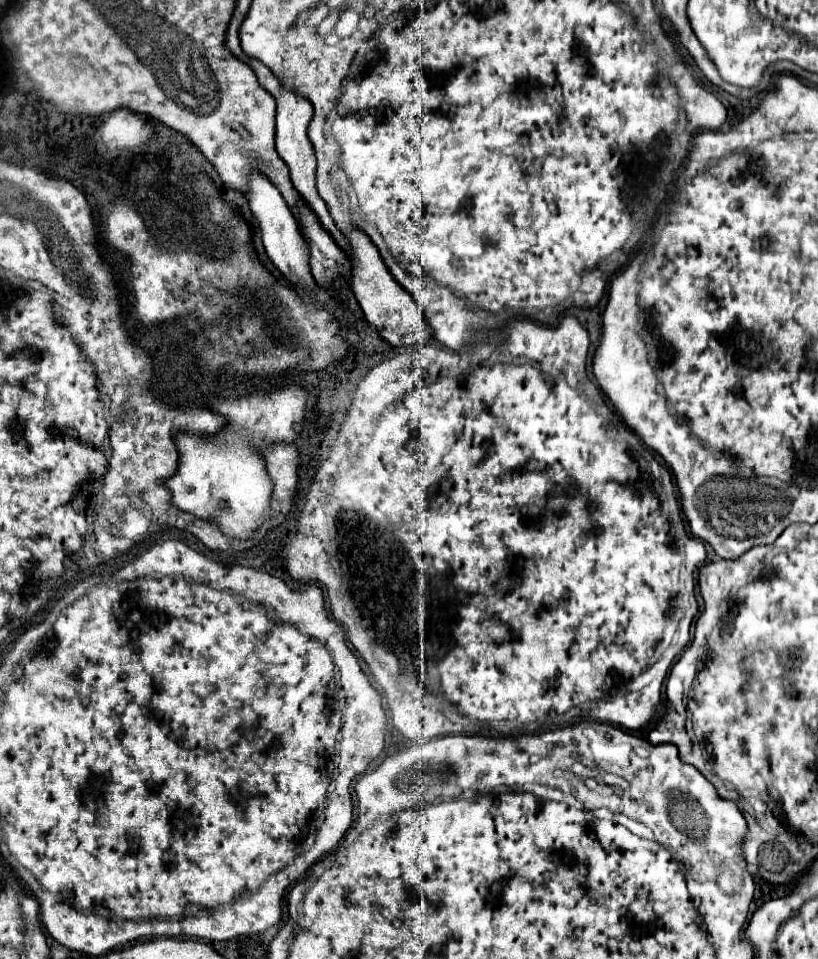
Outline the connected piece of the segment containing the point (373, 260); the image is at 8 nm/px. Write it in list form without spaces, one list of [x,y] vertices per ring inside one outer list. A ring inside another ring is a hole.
[[[351,230],[347,242],[353,250],[353,258],[351,258],[353,292],[361,310],[365,312],[367,322],[373,328],[377,328],[379,336],[387,340],[391,346],[427,344],[431,340],[431,330],[429,324],[425,322],[425,312],[421,310],[421,306],[417,306],[417,302],[413,302],[413,296],[393,280],[373,242],[361,230]]]

